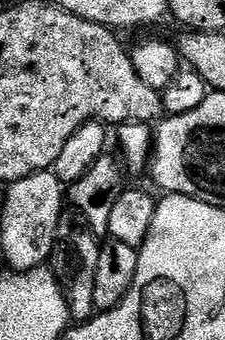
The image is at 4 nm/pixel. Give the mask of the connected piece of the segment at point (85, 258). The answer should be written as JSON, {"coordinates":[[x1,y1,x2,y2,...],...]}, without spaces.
{"coordinates":[[70,208,64,209,57,224,49,269,61,288,61,296,65,296,72,323,88,322,97,313,93,304,93,283,97,277,100,245,100,235,95,234,93,228,89,228,85,216]]}

